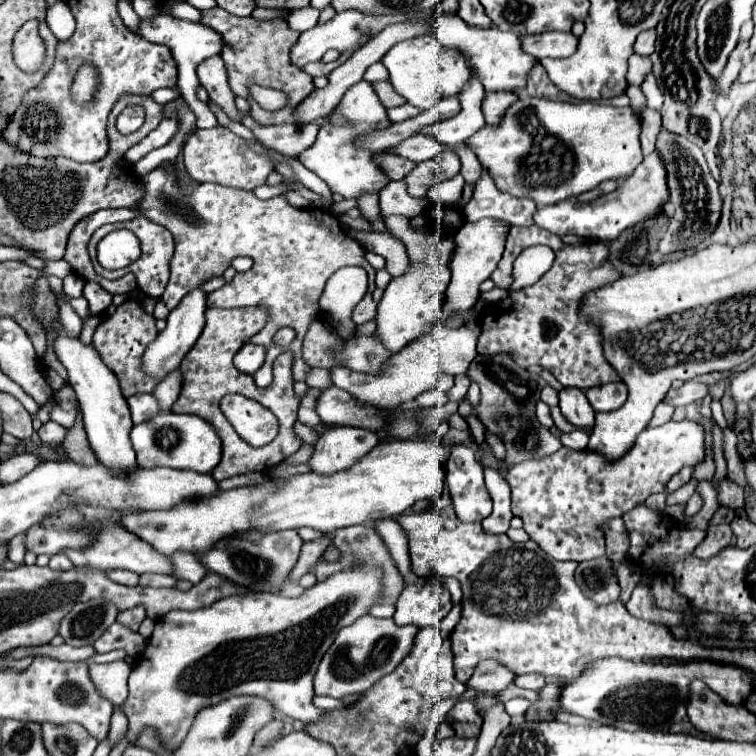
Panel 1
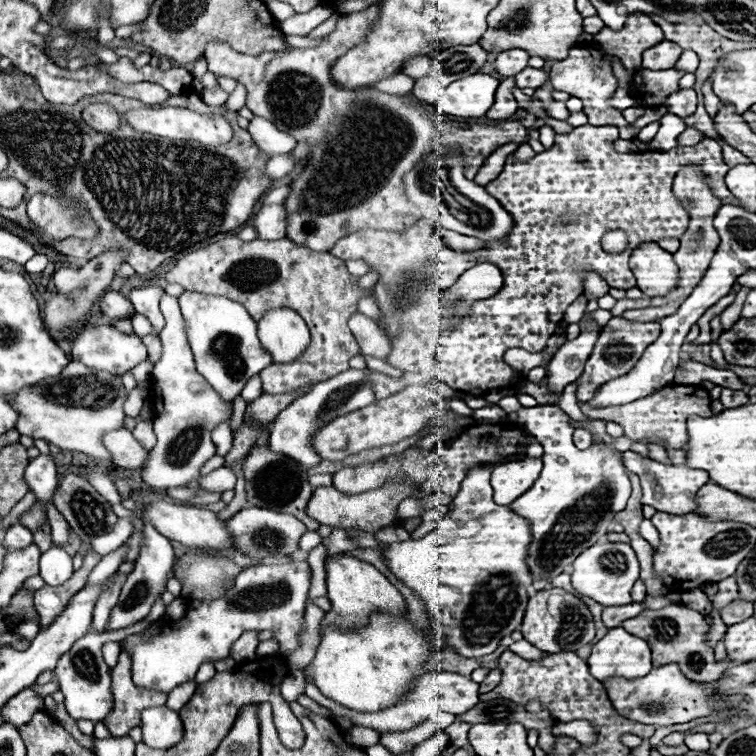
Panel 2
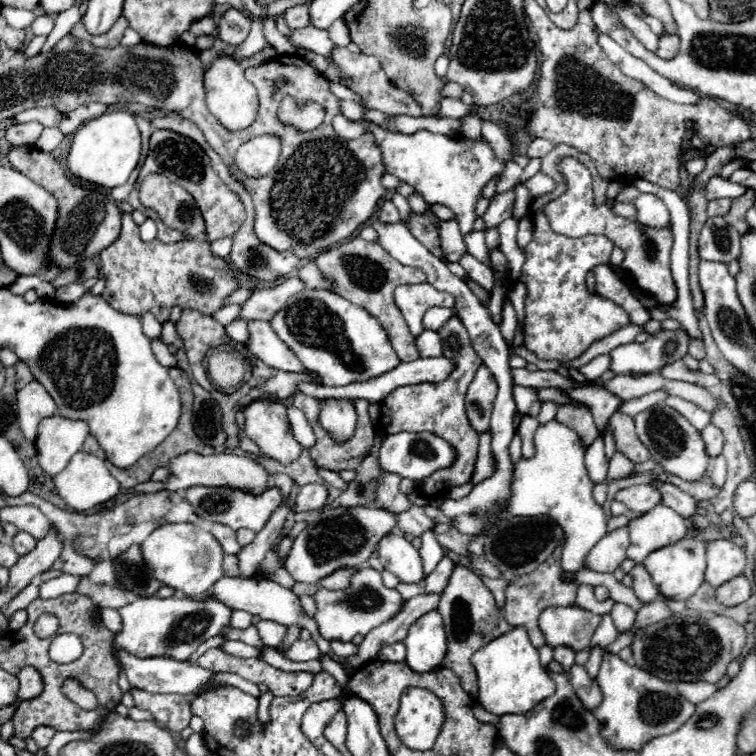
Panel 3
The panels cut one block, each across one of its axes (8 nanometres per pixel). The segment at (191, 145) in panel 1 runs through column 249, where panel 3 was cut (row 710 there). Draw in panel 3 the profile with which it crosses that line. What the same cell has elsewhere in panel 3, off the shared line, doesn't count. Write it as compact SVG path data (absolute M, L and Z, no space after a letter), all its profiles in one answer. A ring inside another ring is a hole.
M132 688L134 706L140 710L148 710L158 726L166 728L168 732L180 734L192 718L190 702L181 694L152 694L146 690Z

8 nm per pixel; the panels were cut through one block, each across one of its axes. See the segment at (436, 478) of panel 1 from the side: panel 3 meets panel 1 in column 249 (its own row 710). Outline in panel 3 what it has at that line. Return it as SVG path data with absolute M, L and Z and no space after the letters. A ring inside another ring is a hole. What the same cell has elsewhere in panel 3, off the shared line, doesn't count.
M524 626L512 628L510 632L494 638L490 644L474 652L472 666L478 676L478 702L490 714L526 714L538 702L554 694L554 682L550 680L546 668L542 668L538 648L532 646Z

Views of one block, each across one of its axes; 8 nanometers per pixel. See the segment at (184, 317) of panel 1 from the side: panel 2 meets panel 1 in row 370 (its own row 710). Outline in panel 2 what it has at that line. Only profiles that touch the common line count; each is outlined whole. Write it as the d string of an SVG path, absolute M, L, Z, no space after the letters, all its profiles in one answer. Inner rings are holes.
M160 706L142 712L142 742L150 748L166 750L182 740L182 724L178 712Z

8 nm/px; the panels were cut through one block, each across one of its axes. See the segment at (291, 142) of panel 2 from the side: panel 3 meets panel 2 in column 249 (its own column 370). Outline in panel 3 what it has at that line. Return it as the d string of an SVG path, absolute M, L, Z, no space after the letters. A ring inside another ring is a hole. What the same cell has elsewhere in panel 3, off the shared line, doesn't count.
M368 126L368 132L376 136L376 142L382 150L382 162L386 170L398 176L402 182L414 186L428 204L446 204L458 218L460 232L466 236L472 232L474 204L482 196L484 184L494 176L504 172L504 164L496 160L492 148L486 140L474 142L466 136L446 136L434 134L428 130L418 130L414 134L390 132L380 126Z

